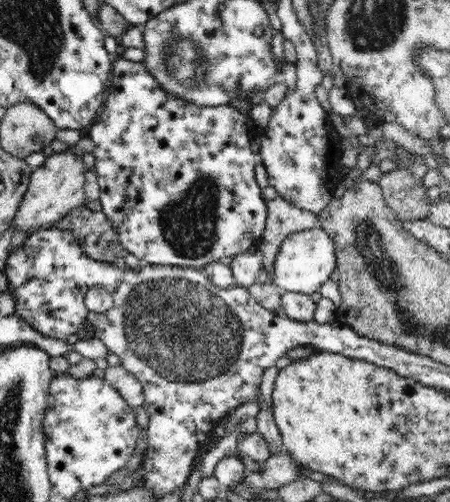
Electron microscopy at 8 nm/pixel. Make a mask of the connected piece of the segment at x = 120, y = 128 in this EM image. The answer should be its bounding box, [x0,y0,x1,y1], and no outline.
[85,58,268,269]

